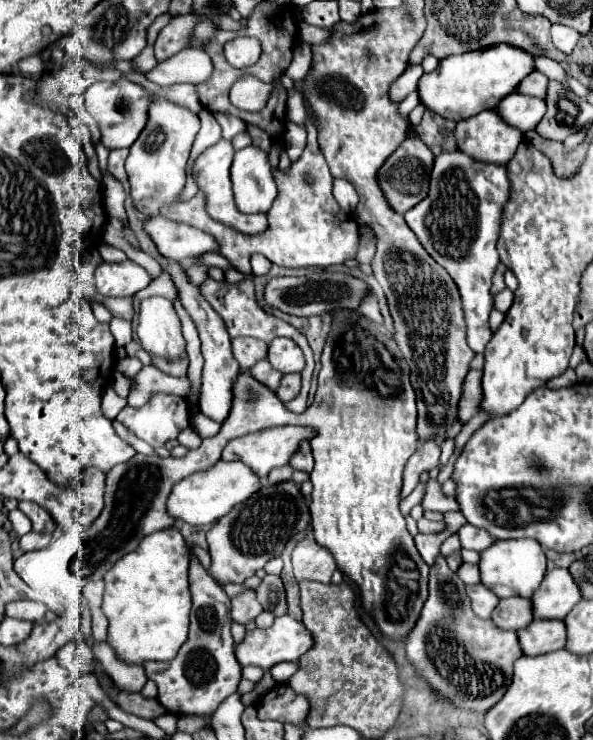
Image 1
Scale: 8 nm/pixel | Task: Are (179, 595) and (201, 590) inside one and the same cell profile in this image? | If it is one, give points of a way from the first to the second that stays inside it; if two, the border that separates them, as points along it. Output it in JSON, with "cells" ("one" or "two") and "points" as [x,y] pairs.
{"cells":"two","points":[[142,666],[145,661],[173,659],[181,645],[187,640],[192,609],[192,595],[189,583],[189,567],[192,564],[192,555]]}

